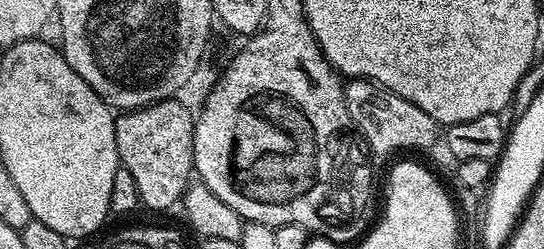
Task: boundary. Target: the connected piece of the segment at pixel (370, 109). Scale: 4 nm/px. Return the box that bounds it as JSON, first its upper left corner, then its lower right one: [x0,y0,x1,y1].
[343,79,440,153]

